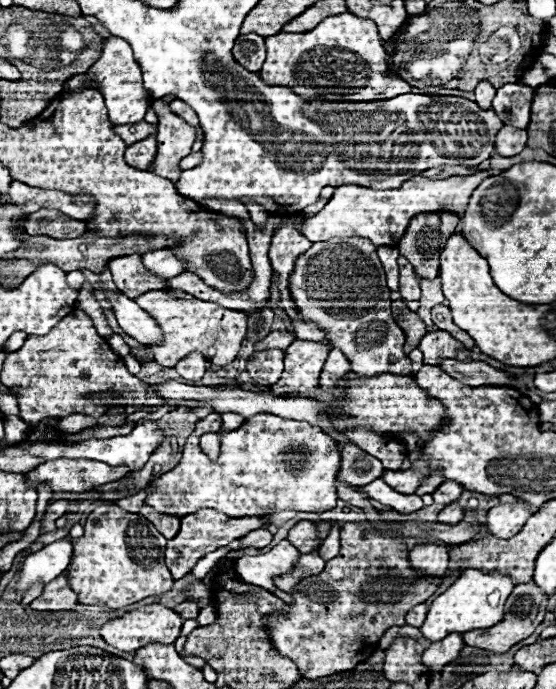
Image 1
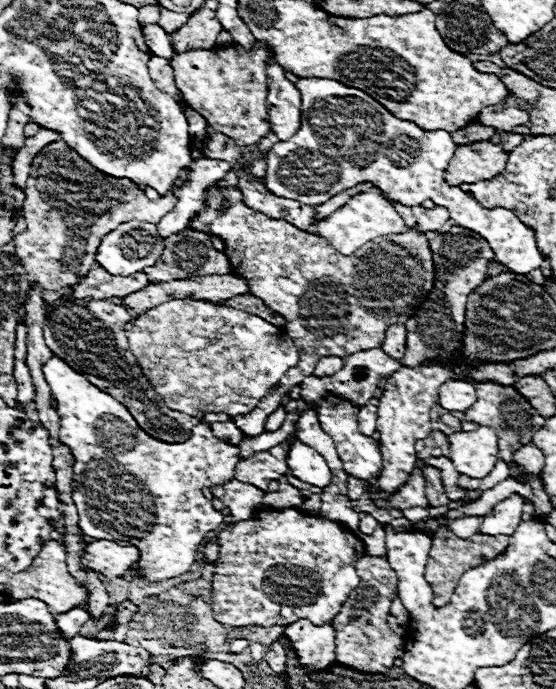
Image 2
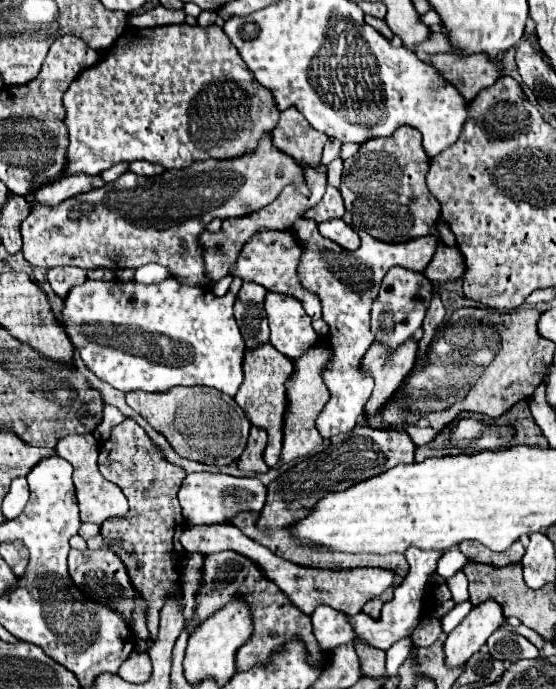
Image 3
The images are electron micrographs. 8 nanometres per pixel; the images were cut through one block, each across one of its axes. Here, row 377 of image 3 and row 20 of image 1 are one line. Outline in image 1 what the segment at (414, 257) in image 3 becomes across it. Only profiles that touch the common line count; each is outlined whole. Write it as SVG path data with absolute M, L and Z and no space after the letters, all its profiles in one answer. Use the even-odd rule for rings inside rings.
M350 12L324 18L310 32L280 32L266 38L266 62L260 70L264 82L272 86L316 88L316 94L302 94L304 100L336 100L336 102L370 102L394 98L396 94L422 92L402 80L388 62L384 40L372 20L358 18ZM332 84L332 86L326 86Z

